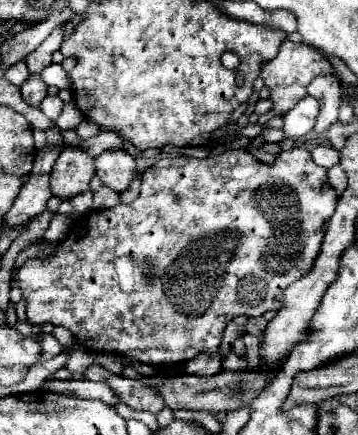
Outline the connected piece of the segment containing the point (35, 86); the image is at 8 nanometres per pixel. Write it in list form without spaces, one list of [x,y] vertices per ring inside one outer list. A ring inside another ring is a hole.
[[[28,75],[28,79],[20,85],[22,97],[28,105],[40,105],[40,101],[46,97],[46,83],[40,75]]]

